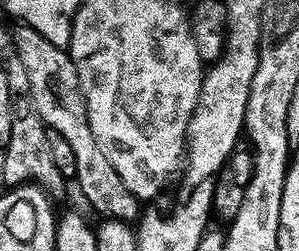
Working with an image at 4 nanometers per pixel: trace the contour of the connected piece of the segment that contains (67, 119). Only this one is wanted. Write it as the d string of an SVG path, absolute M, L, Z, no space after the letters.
M27 25L19 28L16 31L16 42L18 52L24 57L24 65L28 68L28 85L32 89L34 104L47 128L57 138L59 135L66 142L67 149L74 154L78 187L82 190L83 197L103 220L137 224L140 219L140 201L135 195L128 193L124 181L120 181L116 169L112 169L108 157L104 157L104 149L100 149L96 133L92 133L92 125L88 121L88 105L84 89L80 85L80 73L76 73L74 58L67 48L52 45L52 41L48 41L33 28Z

